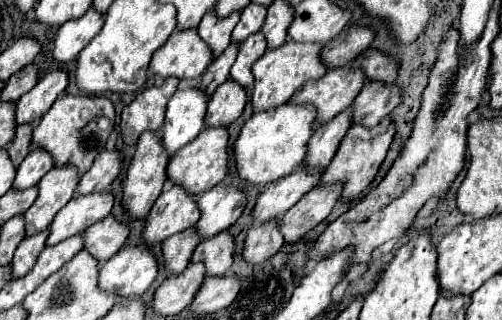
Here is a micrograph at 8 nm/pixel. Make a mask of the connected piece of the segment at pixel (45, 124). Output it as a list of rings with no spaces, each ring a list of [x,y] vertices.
[[[62,95],[54,101],[50,111],[34,127],[32,147],[42,147],[50,151],[56,161],[56,167],[74,165],[80,173],[86,173],[92,167],[92,161],[106,145],[108,135],[114,129],[114,105],[106,97],[98,95]]]

